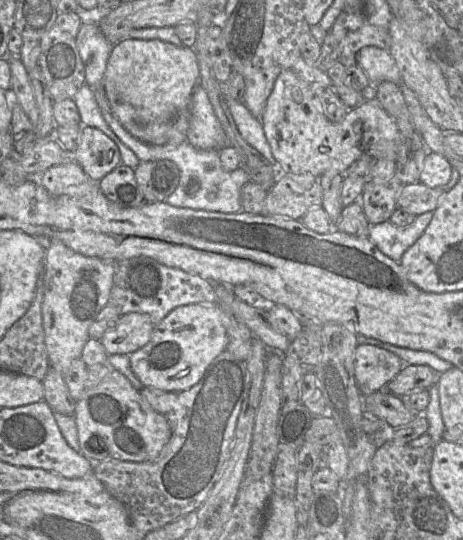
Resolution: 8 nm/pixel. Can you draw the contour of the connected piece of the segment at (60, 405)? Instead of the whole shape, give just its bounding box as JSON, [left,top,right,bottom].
[41,369,77,416]

